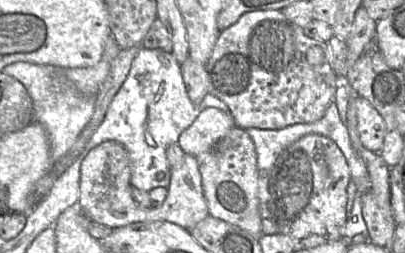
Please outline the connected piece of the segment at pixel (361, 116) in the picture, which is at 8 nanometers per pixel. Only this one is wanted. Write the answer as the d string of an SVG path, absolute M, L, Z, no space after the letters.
M357 96L355 100L362 145L368 150L380 153L386 135L385 121L365 98Z

